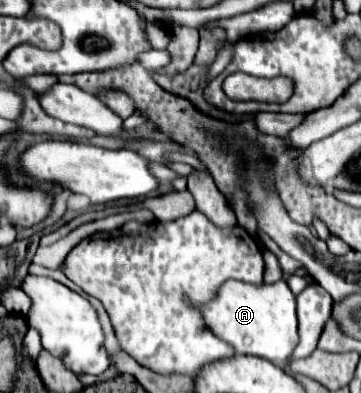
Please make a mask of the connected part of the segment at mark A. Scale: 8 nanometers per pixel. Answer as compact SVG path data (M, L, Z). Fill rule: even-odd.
M284 280L272 285L252 285L244 281L226 281L216 291L216 297L200 305L200 313L208 329L232 345L236 353L254 355L284 367L298 343L298 321L296 321L296 297Z

